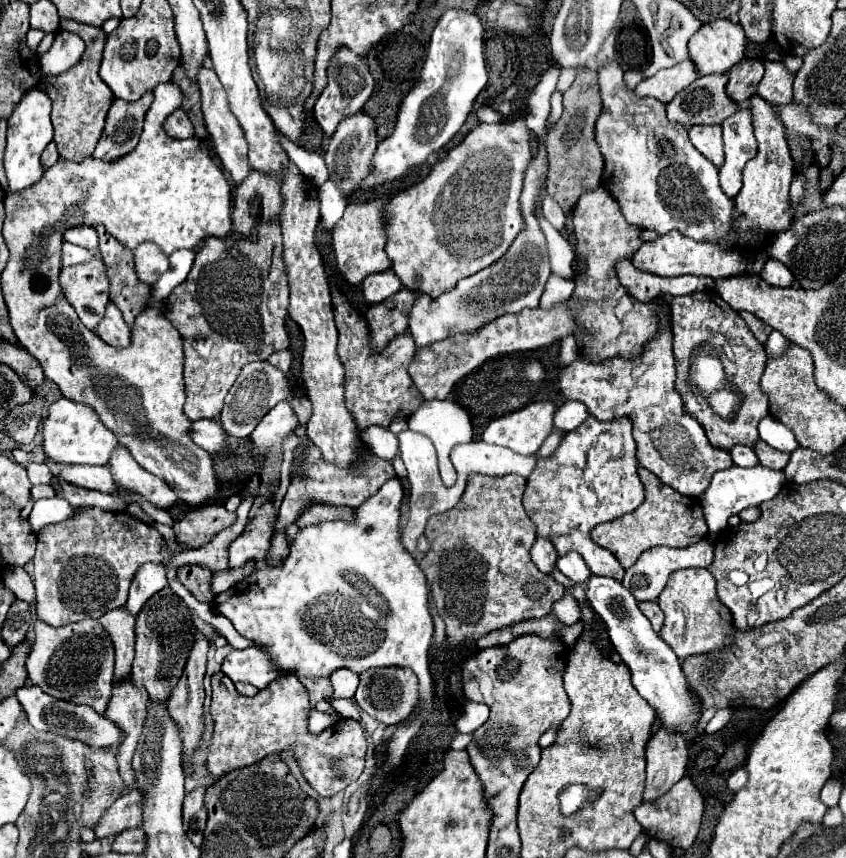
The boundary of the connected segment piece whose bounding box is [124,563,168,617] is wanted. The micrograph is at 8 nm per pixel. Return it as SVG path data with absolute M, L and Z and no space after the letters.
M156 563L142 565L140 571L136 571L136 575L134 575L130 595L124 605L126 611L136 617L140 613L140 609L144 607L146 599L150 599L152 595L162 591L166 585L168 585L166 569L162 565L156 565Z

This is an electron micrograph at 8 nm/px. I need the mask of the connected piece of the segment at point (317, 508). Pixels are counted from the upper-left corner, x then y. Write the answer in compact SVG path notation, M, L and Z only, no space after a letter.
M310 503L296 519L298 527L318 525L322 521L352 521L356 517L356 511L350 507L332 507L324 503Z

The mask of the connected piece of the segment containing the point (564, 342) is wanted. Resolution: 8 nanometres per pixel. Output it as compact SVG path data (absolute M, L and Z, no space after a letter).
M566 336L560 341L559 363L562 367L571 364L578 356L578 347L574 336Z

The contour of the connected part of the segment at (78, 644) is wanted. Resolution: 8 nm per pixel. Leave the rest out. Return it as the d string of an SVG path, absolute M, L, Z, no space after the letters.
M40 619L34 621L34 643L26 659L28 679L44 693L72 701L76 705L88 705L104 715L112 693L114 671L114 647L110 635L100 627L98 619L82 619L62 627L52 627Z

